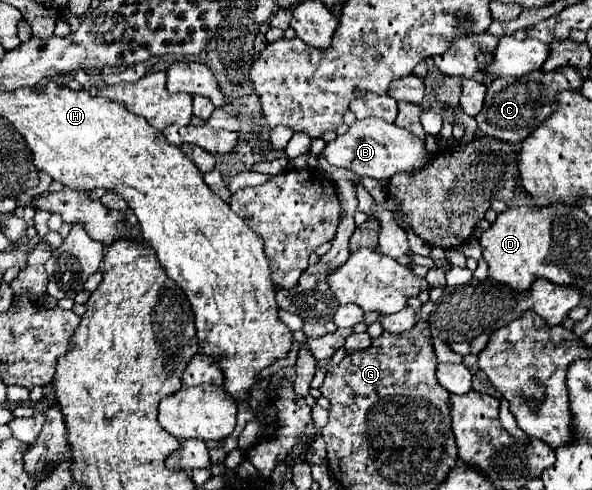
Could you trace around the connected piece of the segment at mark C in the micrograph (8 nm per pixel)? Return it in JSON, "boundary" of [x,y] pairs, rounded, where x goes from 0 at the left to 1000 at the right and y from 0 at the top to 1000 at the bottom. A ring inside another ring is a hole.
{"boundary":[[[904,145],[894,153],[883,153],[877,161],[836,161],[823,173],[823,198],[813,231],[802,239],[809,267],[816,276],[836,280],[850,292],[873,296],[880,292],[907,255],[914,255],[917,243],[938,222],[938,190],[944,182],[961,182],[961,169],[951,149],[921,149]]]}

